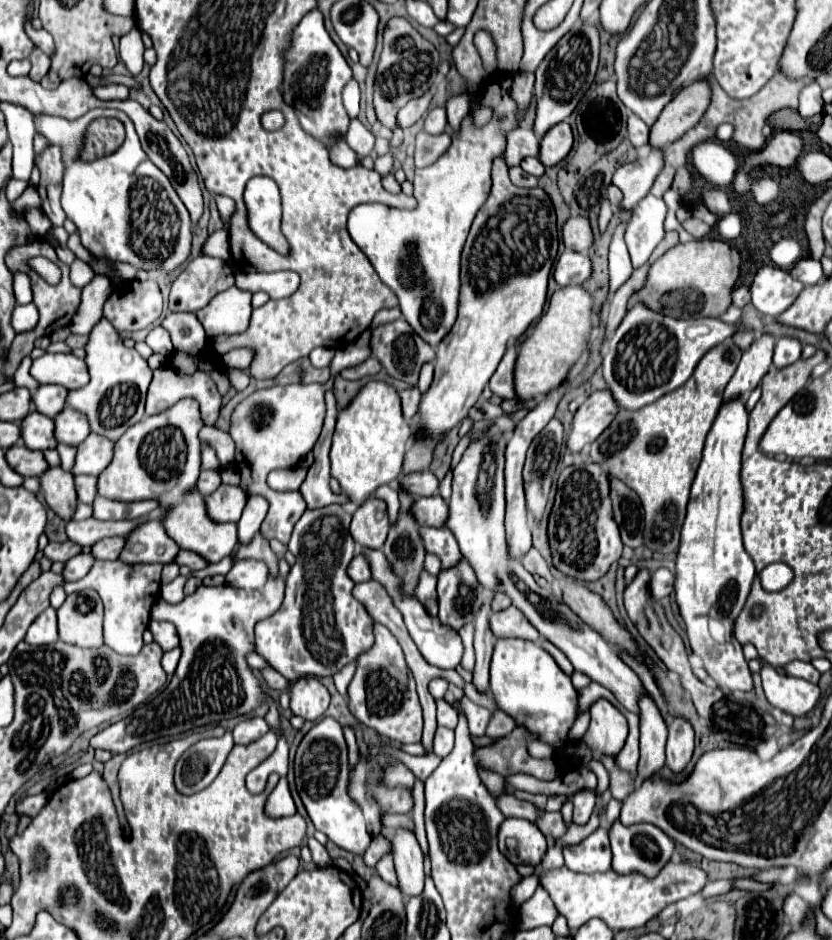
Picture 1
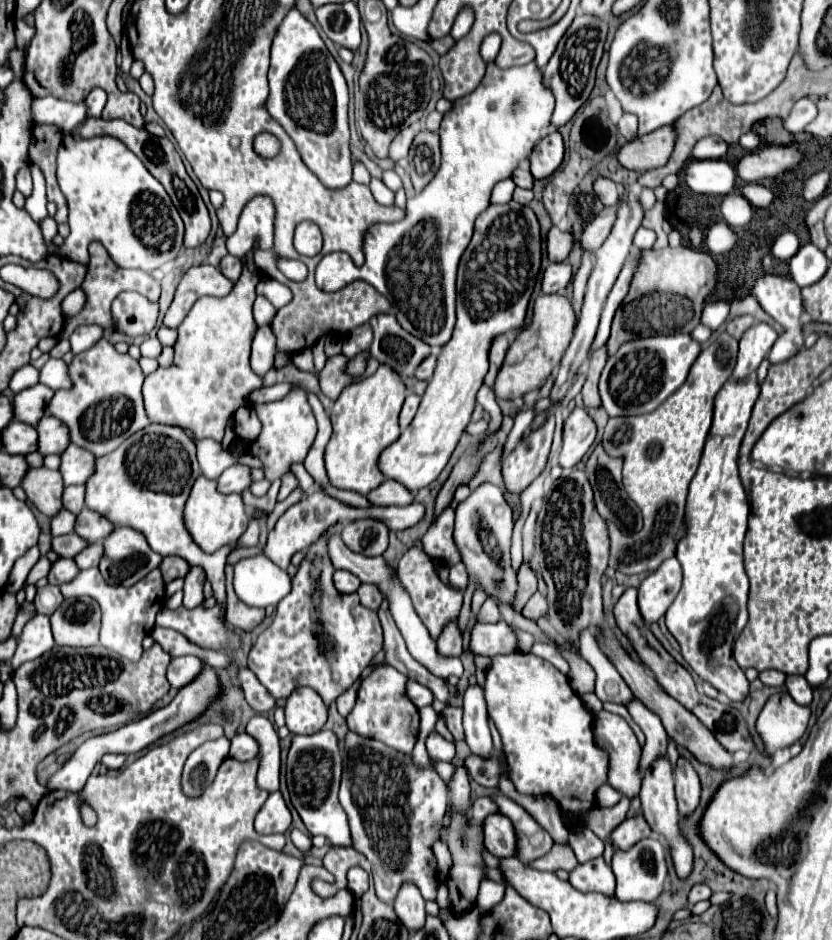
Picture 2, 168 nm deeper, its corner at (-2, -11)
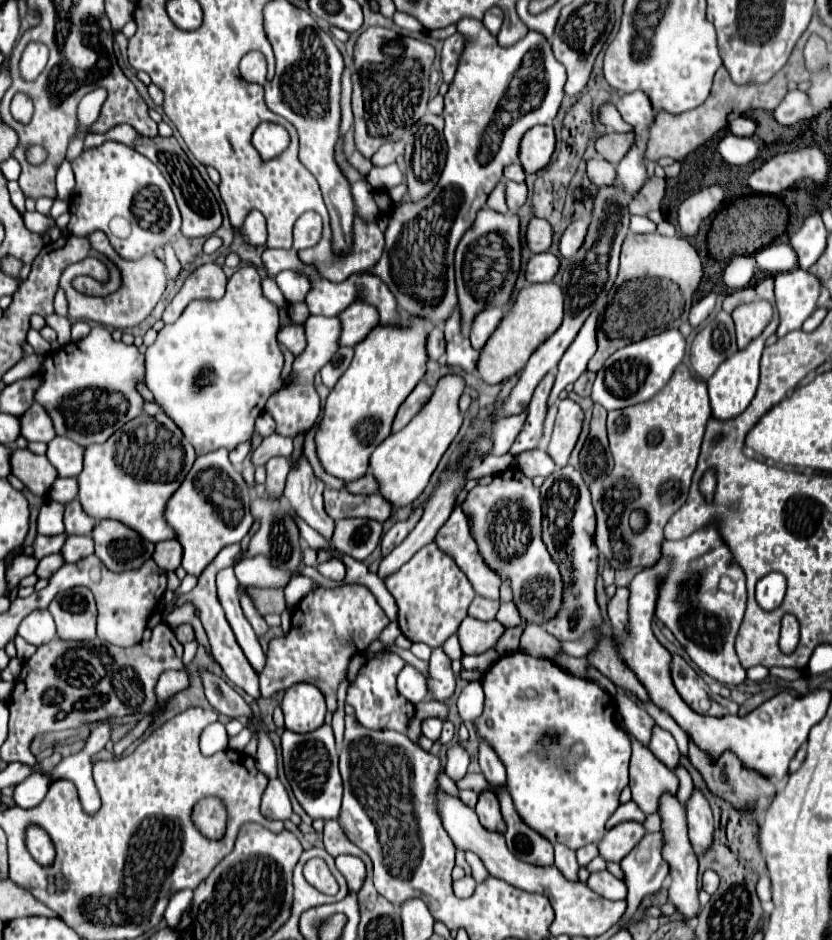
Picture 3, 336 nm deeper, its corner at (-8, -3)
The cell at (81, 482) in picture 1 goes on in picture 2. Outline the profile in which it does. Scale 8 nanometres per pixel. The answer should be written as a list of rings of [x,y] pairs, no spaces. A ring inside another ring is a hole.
[[[66,486],[62,494],[62,506],[72,514],[78,514],[84,508],[84,486]]]

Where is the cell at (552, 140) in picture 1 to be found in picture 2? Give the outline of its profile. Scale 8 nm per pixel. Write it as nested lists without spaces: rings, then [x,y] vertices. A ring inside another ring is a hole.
[[[550,132],[548,136],[544,136],[544,140],[540,140],[540,144],[536,144],[532,156],[528,158],[530,174],[534,176],[534,180],[548,178],[562,164],[562,158],[564,158],[562,136],[558,132]]]

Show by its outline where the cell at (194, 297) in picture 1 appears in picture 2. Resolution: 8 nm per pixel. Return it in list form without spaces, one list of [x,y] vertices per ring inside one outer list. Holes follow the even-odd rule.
[[[200,264],[190,268],[182,282],[178,284],[176,296],[164,316],[164,326],[178,328],[186,318],[192,304],[202,296],[226,296],[232,290],[232,280],[222,276],[222,272],[210,264]]]

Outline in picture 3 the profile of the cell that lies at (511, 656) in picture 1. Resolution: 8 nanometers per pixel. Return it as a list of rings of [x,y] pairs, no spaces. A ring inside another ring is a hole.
[[[524,652],[502,656],[482,676],[482,686],[486,702],[484,714],[476,720],[476,726],[506,766],[508,792],[522,820],[536,832],[542,832],[542,836],[546,836],[552,844],[558,840],[572,850],[602,840],[606,832],[604,824],[614,814],[614,808],[618,808],[618,796],[628,784],[630,762],[630,740],[614,724],[614,706],[610,696],[594,682],[570,676],[556,662],[532,658]],[[484,720],[492,720],[492,728],[484,728]],[[528,736],[546,736],[548,740],[540,750],[534,750],[528,748]]]

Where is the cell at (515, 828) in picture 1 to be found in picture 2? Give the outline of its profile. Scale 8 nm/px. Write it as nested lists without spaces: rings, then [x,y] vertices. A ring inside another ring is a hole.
[[[502,814],[486,816],[484,824],[484,848],[496,858],[512,858],[516,854],[516,834],[512,822]]]

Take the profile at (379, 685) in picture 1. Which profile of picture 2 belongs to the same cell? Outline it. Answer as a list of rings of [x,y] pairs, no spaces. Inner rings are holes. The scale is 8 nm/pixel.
[[[390,664],[372,670],[360,682],[356,706],[346,718],[348,728],[360,736],[380,740],[398,752],[412,752],[418,740],[420,716],[418,716],[416,706],[406,698],[404,686],[406,686],[406,676],[400,674],[396,668],[392,668]]]

